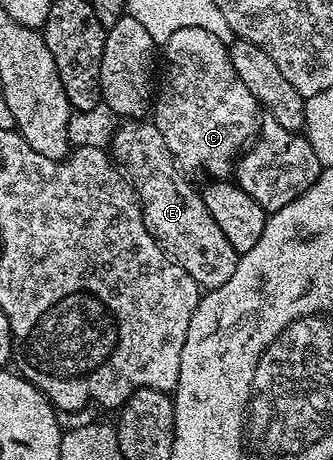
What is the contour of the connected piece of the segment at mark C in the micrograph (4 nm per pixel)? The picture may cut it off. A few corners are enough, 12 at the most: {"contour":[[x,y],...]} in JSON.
{"contour":[[228,43],[161,46],[153,121],[179,169],[230,179],[261,107]]}

